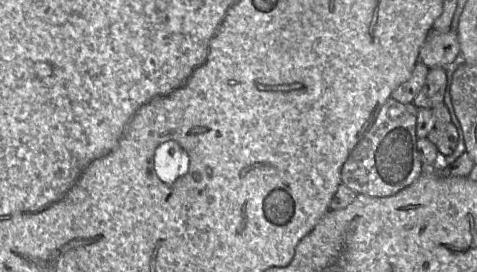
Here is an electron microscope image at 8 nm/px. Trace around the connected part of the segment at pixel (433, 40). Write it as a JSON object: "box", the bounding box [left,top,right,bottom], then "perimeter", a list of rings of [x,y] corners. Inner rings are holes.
{"box":[419,28,460,69],"perimeter":[[[451,28],[448,32],[439,33],[430,31],[426,41],[419,51],[419,61],[429,69],[447,67],[460,53],[460,44],[456,31]]]}

